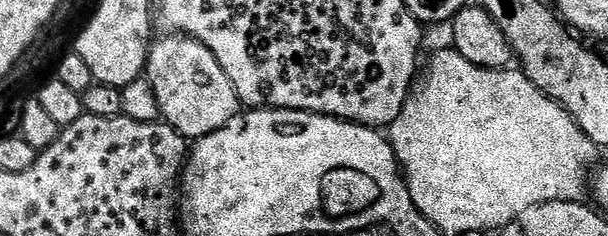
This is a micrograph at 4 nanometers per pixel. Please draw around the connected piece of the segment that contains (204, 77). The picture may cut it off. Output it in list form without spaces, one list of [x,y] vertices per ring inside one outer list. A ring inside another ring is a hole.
[[[170,34],[153,43],[150,47],[150,57],[146,59],[145,77],[149,78],[152,88],[156,92],[156,98],[160,104],[160,112],[166,125],[171,126],[176,132],[180,132],[187,140],[197,140],[224,128],[237,118],[240,113],[238,93],[228,80],[224,68],[220,68],[220,60],[212,56],[212,52],[204,44],[200,44],[194,38],[188,38],[185,34]]]

